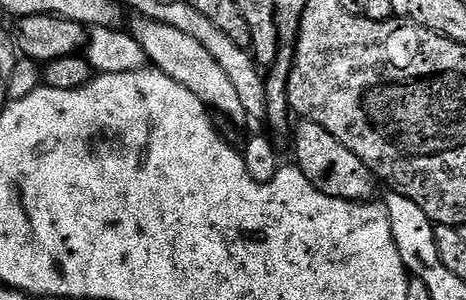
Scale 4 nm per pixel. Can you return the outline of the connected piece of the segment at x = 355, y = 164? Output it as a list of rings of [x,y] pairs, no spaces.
[[[300,120],[294,126],[294,133],[294,164],[303,172],[305,179],[309,179],[313,187],[317,187],[317,191],[346,201],[369,201],[376,196],[374,194],[375,185],[377,186],[375,174],[369,171],[369,167],[365,167],[365,163],[361,163],[361,159],[357,159],[353,151],[349,151],[349,147],[333,139],[333,135],[325,131],[325,127],[312,121]]]

